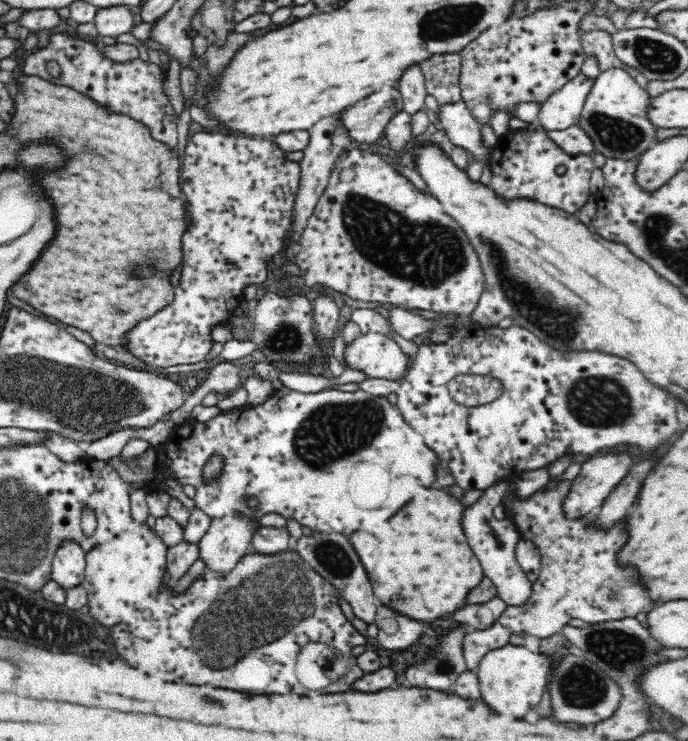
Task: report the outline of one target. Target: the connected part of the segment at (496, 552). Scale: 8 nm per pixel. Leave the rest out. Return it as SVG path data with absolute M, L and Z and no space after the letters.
M500 481L494 487L484 490L478 501L462 510L460 525L464 532L468 532L468 544L474 550L484 576L494 583L497 597L501 598L506 605L522 606L531 597L533 582L516 560L514 549L521 536L515 522L505 514L498 514L509 486L510 484L505 481Z

